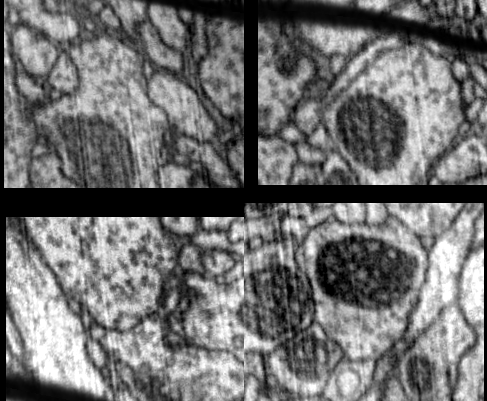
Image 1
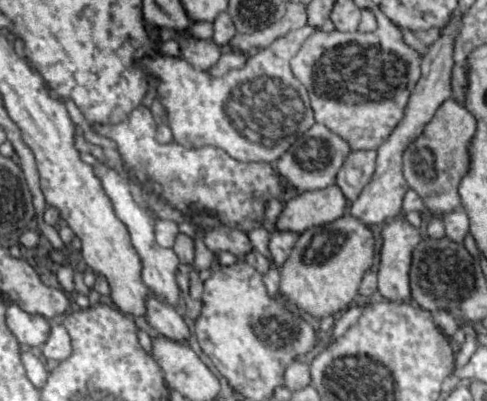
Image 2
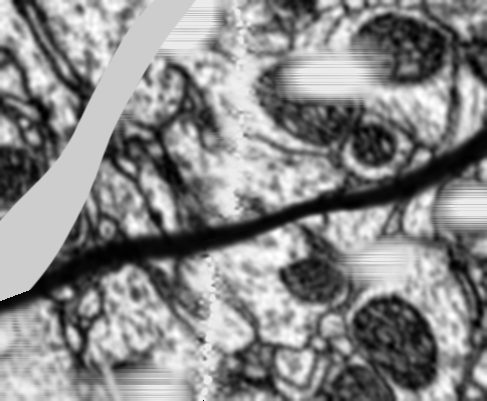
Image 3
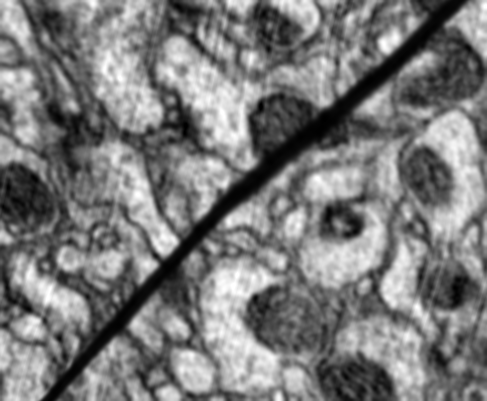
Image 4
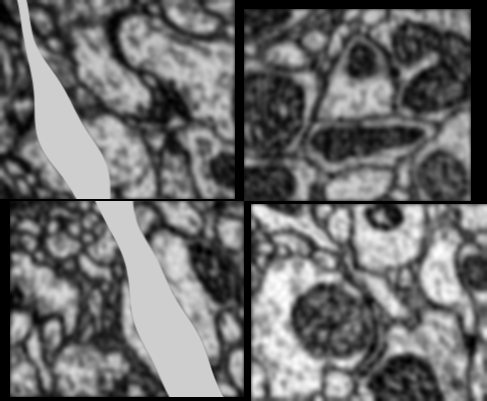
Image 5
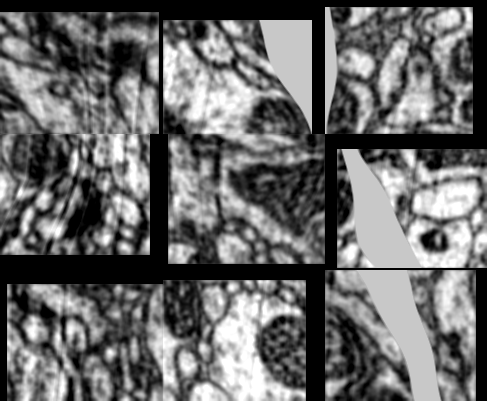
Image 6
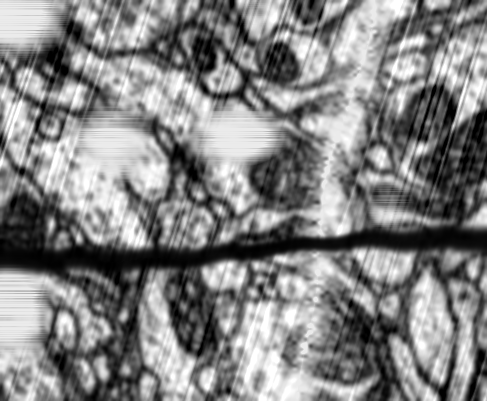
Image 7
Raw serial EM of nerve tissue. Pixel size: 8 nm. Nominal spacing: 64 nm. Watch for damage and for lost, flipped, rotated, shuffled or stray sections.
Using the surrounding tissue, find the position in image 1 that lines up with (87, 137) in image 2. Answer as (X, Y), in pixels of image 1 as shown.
(95, 346)

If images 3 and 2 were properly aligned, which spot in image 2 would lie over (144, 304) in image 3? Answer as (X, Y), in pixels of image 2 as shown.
(114, 346)

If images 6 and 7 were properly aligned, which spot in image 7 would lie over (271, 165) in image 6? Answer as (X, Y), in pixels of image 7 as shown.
(245, 230)

